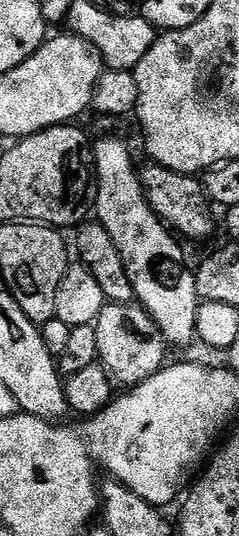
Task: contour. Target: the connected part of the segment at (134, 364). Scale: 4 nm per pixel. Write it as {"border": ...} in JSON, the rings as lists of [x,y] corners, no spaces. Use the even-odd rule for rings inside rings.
{"border":[[[107,303],[93,325],[97,340],[97,361],[109,373],[114,386],[141,385],[167,364],[167,342],[162,336],[153,316],[140,303],[114,305]],[[125,385],[125,386],[121,386]]]}

